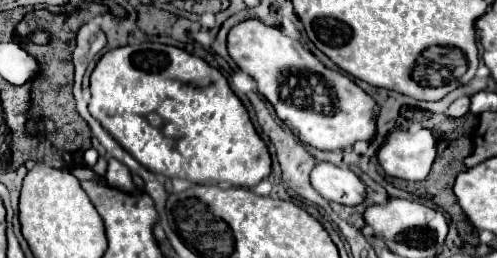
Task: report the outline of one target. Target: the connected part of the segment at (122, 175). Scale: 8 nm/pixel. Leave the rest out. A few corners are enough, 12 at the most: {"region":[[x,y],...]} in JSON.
{"region":[[109,159],[107,183],[133,183],[131,171],[117,159]]}

